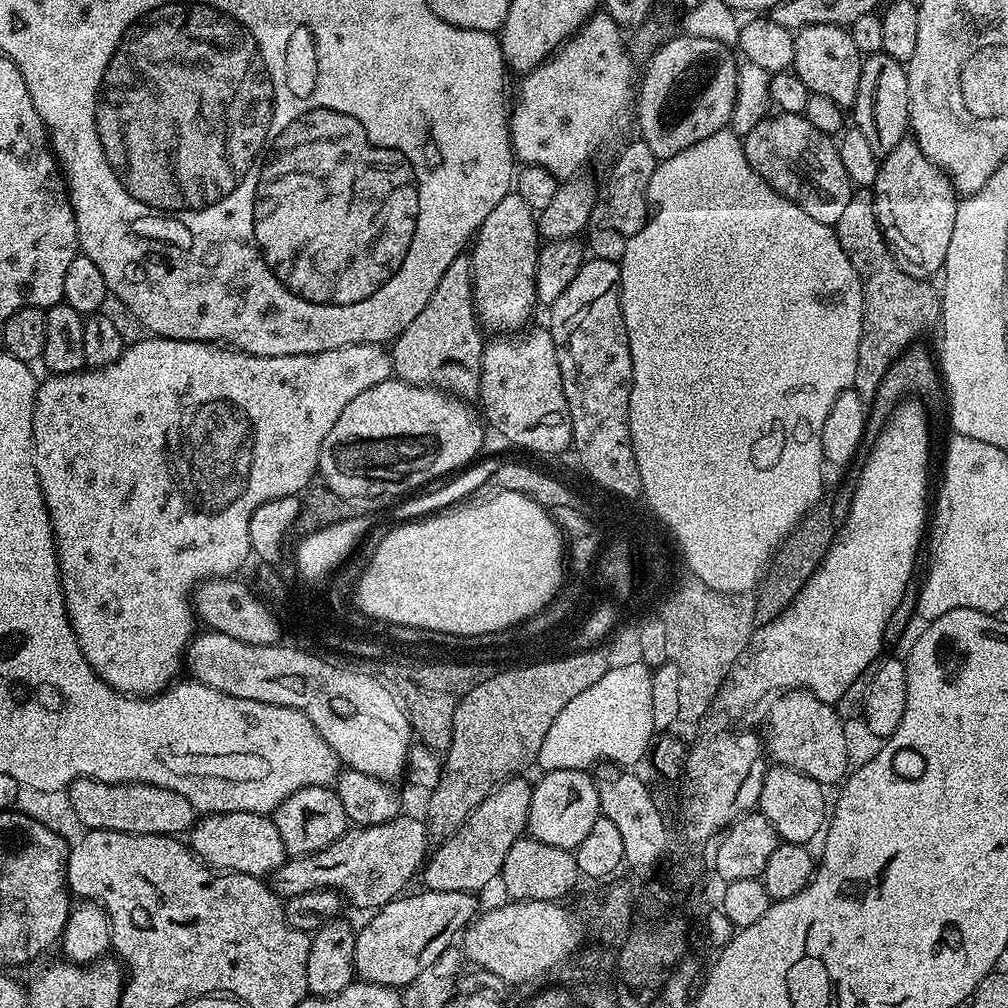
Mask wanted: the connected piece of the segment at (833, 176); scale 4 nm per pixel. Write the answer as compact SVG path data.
M789 112L770 114L748 136L743 137L744 153L752 169L761 176L770 187L780 196L793 200L810 218L818 218L818 222L835 225L838 218L846 210L854 191L854 185L847 176L842 159L839 157L838 144L833 137L822 134L822 130L814 130L803 114L795 116Z

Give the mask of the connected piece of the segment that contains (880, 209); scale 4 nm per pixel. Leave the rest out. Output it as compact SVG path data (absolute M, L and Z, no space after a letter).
M906 138L898 146L894 146L894 150L890 150L890 154L888 156L883 157L883 159L879 161L879 172L874 185L874 199L876 202L876 219L880 221L881 225L883 225L885 229L891 230L891 228L893 228L893 230L900 235L896 240L897 245L895 244L894 252L901 265L903 265L904 272L911 276L918 276L921 278L932 278L932 275L934 275L935 272L937 275L937 273L939 273L944 267L944 263L946 262L946 249L950 247L950 237L954 235L958 193L956 187L952 185L952 179L949 178L948 175L946 175L943 170L924 153L923 149L920 148L920 145L916 143L915 139Z

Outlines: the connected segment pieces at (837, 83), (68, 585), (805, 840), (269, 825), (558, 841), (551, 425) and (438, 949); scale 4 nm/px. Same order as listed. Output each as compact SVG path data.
M811 24L795 33L794 62L792 68L802 82L806 82L809 93L838 102L845 110L851 109L858 94L858 78L862 53L854 46L847 27L839 24Z
M147 339L140 340L137 344L129 343L119 358L101 368L88 368L79 372L61 372L49 375L47 377L49 380L41 379L36 390L34 414L32 415L32 460L36 464L36 477L40 483L40 493L44 496L44 504L48 507L48 518L52 521L52 535L56 542L56 562L60 566L60 585L64 588L64 605L68 611L68 623L72 625L76 641L84 657L90 662L90 666L115 692L123 692L126 696L143 696L145 698L159 696L165 688L169 687L179 677L176 675L179 674L180 668L182 672L182 665L186 660L188 646L194 639L192 627L198 624L197 617L194 615L194 604L190 599L196 589L205 580L235 577L239 573L236 571L247 562L248 556L251 557L253 555L248 527L250 526L250 518L254 514L254 510L271 500L303 493L313 483L313 481L311 482L312 475L314 477L317 475L320 466L322 442L326 442L326 434L330 434L330 430L334 430L334 422L338 422L338 417L341 416L342 410L346 410L349 402L354 398L358 398L358 394L362 394L362 390L370 390L370 386L378 386L378 382L386 382L393 375L392 357L389 349L383 344L351 344L350 346L338 346L334 350L322 350L321 352L315 352L315 354L251 356L248 352L229 350L227 347L213 346L211 343L199 340Z
M769 767L764 773L762 794L758 811L768 819L770 826L786 844L811 845L811 840L821 835L826 824L826 804L824 808L825 785L793 768Z
M213 812L201 815L187 833L186 840L209 868L221 872L241 872L264 878L275 873L286 861L282 834L278 834L275 819L258 812Z
M578 768L544 772L541 777L532 789L527 835L538 842L546 842L546 846L575 850L602 815L596 781L587 771Z
M547 327L531 328L507 338L493 339L496 340L493 344L492 341L485 343L484 356L480 359L478 404L484 407L482 416L491 431L493 428L494 431L501 432L510 443L517 444L528 452L545 452L546 455L552 456L555 452L569 451L572 448L570 406L562 390L562 374L558 366L554 338L548 333Z
M419 890L413 896L401 894L389 901L375 913L376 916L363 929L356 934L354 946L354 962L356 963L356 976L368 980L372 984L381 984L387 988L403 990L408 984L418 978L418 974L426 967L431 966L447 948L453 947L452 940L467 929L470 921L477 915L477 897L471 892L429 892Z

